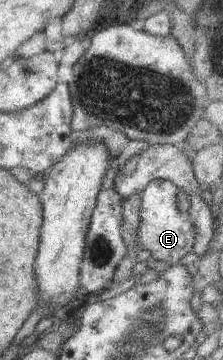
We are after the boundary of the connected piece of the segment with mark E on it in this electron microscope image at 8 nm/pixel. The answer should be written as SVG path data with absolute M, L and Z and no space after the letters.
M154 179L142 191L141 205L138 211L140 222L134 226L139 251L147 249L151 253L150 259L165 261L170 266L179 264L179 260L193 249L196 234L193 222L190 220L190 212L181 212L177 208L179 190L168 179Z

